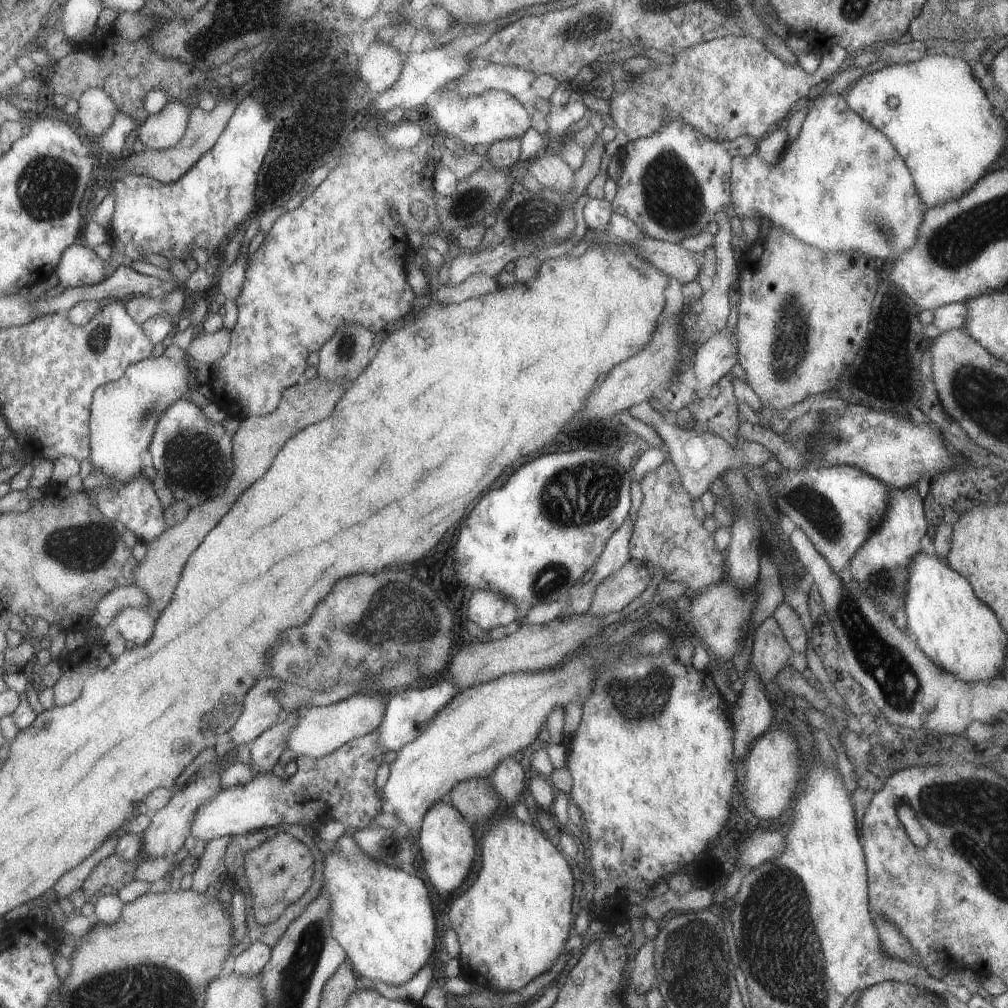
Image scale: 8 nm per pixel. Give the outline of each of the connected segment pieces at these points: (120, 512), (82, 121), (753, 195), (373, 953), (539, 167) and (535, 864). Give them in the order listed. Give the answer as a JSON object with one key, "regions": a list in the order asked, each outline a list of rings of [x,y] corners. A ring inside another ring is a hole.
{"regions":[[[[91,471],[82,479],[83,492],[95,495],[97,509],[112,522],[121,522],[124,528],[133,533],[136,540],[147,544],[155,540],[168,526],[164,519],[164,509],[155,495],[155,487],[143,477],[135,477],[129,483],[118,485],[109,481],[102,473]]],[[[95,87],[86,89],[77,102],[78,128],[91,139],[99,138],[112,125],[112,118],[119,111],[113,99]]],[[[820,90],[813,91],[812,96],[808,96],[805,102],[805,108],[809,110],[803,119],[799,134],[792,142],[787,142],[783,152],[781,152],[777,162],[771,166],[765,164],[757,153],[747,156],[734,156],[730,167],[730,196],[733,204],[733,210],[739,219],[755,218],[759,225],[769,224],[770,228],[783,228],[789,236],[795,236],[800,242],[805,242],[810,246],[815,246],[819,250],[834,252],[861,252],[869,258],[883,258],[883,260],[895,260],[901,252],[905,252],[912,247],[918,235],[918,228],[922,223],[924,212],[927,210],[923,201],[919,198],[916,188],[913,188],[910,172],[907,165],[903,162],[899,153],[894,150],[892,142],[886,136],[877,130],[872,124],[862,119],[846,103],[844,94],[824,94],[820,95]]],[[[341,834],[339,838],[335,838],[335,841],[329,843],[329,850],[326,855],[323,856],[323,872],[318,872],[323,874],[323,886],[321,890],[325,890],[329,894],[329,920],[331,920],[331,936],[333,940],[341,946],[341,950],[345,952],[346,963],[349,967],[357,974],[360,974],[362,977],[369,979],[369,984],[373,982],[381,982],[386,985],[400,985],[411,977],[415,976],[415,973],[418,970],[421,970],[425,964],[428,964],[432,960],[436,960],[435,951],[433,946],[435,946],[435,918],[433,918],[433,910],[431,910],[431,904],[429,903],[429,894],[427,893],[427,888],[425,884],[415,876],[409,876],[405,874],[400,869],[389,868],[381,862],[375,862],[371,860],[367,854],[361,852],[361,848],[353,842],[353,838],[347,834]]],[[[552,151],[541,152],[539,156],[525,163],[526,170],[539,182],[551,190],[571,192],[573,188],[573,170]]],[[[508,812],[500,818],[493,816],[493,820],[489,822],[490,830],[487,830],[481,840],[481,868],[475,876],[475,882],[471,884],[463,894],[457,895],[455,900],[451,902],[451,910],[449,910],[449,923],[451,929],[454,930],[460,945],[458,955],[461,965],[460,976],[470,983],[475,983],[484,987],[491,987],[495,991],[503,993],[511,992],[523,988],[528,982],[536,979],[539,975],[546,973],[556,963],[559,955],[564,952],[563,944],[570,935],[569,931],[573,928],[573,914],[571,914],[571,896],[573,896],[573,874],[569,868],[569,864],[565,858],[559,853],[560,850],[545,835],[543,831],[535,830],[530,823],[522,823],[518,821],[513,814]]]]}

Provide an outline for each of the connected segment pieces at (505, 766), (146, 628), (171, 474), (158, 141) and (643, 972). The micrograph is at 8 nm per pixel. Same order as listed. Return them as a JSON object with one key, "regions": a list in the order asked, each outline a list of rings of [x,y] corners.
{"regions":[[[[509,757],[503,759],[493,769],[490,783],[500,798],[505,800],[509,809],[518,802],[517,798],[523,792],[523,784],[525,784],[523,767],[522,762],[518,763],[514,757]]],[[[137,607],[122,608],[112,618],[111,626],[121,634],[125,642],[143,646],[152,634],[155,617],[147,610]]],[[[187,398],[177,399],[168,406],[157,421],[151,442],[148,446],[152,466],[164,479],[175,501],[185,501],[192,509],[199,507],[205,501],[220,495],[226,490],[226,484],[232,475],[232,438],[225,432],[221,423],[211,421],[199,406]]],[[[167,101],[157,114],[150,114],[138,124],[136,139],[145,149],[171,148],[183,136],[189,112],[181,101]]],[[[648,938],[639,948],[634,957],[634,967],[631,973],[631,986],[635,987],[639,993],[645,994],[647,990],[655,986],[654,967],[654,939]]]]}

